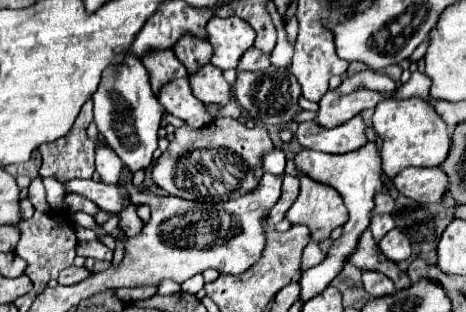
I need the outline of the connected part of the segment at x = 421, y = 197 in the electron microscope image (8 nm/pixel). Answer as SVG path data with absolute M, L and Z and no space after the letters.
M442 167L404 169L392 183L402 195L416 199L418 203L442 203L450 185Z

